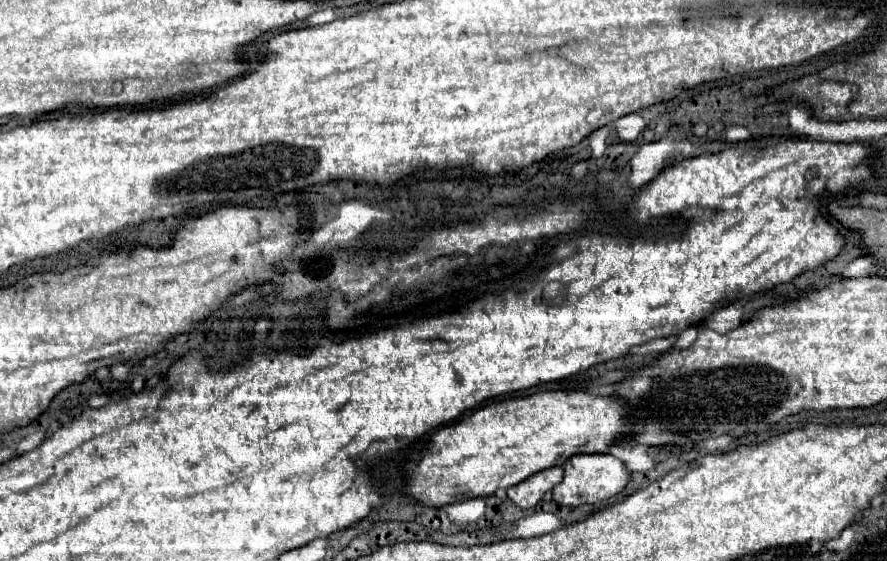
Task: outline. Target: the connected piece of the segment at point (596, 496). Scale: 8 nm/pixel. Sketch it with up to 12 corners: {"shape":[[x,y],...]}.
{"shape":[[577,454],[553,500],[567,508],[603,502],[631,478],[611,454]]}

